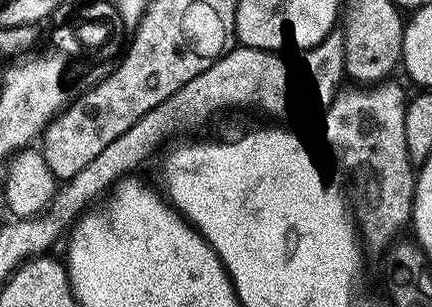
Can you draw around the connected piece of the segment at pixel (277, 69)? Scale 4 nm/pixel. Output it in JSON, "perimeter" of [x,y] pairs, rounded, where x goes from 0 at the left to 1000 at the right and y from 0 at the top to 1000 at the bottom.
{"perimeter":[[[771,101],[757,114],[752,134],[729,153],[711,156],[697,179],[694,218],[676,205],[660,176],[590,153],[544,150],[525,163],[505,195],[493,195],[481,225],[468,231],[444,264],[419,277],[421,368],[484,368],[493,384],[507,371],[507,355],[523,349],[602,349],[625,381],[662,388],[685,381],[694,365],[708,362],[731,342],[762,345],[766,326],[780,309],[787,257],[799,241],[794,199],[794,114],[787,101]]]}

